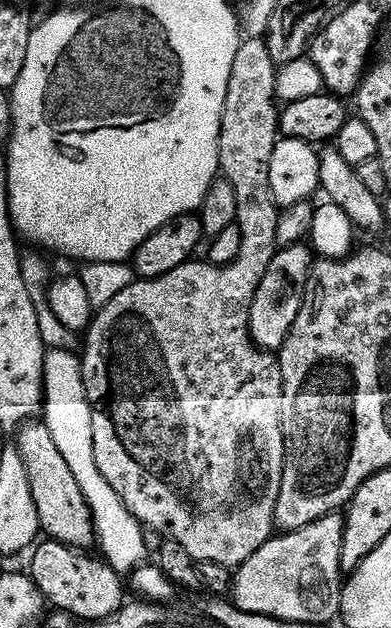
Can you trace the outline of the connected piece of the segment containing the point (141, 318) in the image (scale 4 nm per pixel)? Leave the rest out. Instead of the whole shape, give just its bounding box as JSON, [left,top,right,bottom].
[80,36,284,569]

